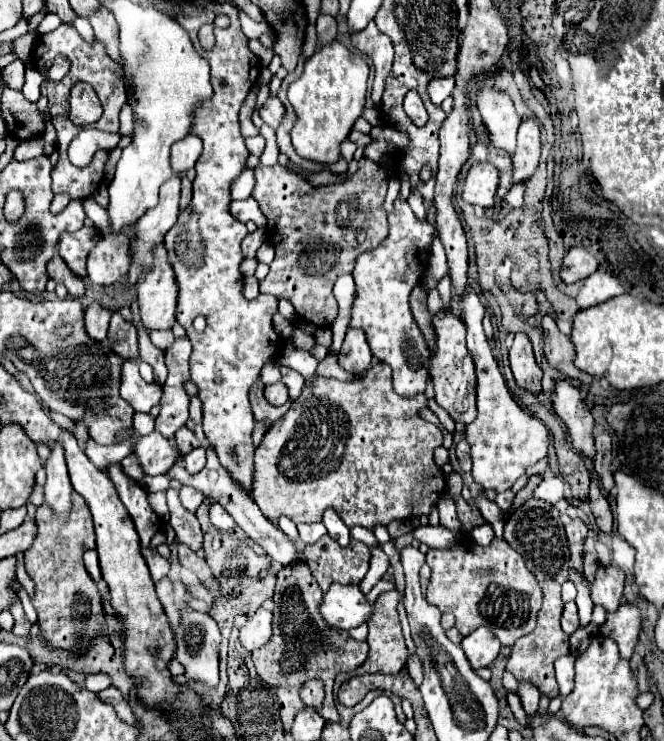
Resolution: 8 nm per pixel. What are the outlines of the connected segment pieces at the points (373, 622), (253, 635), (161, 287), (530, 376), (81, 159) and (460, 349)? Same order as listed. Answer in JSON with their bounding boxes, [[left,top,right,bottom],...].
[[335,589,407,691],[239,607,273,651],[137,247,177,331],[509,333,541,393],[69,129,120,167],[431,311,475,425]]

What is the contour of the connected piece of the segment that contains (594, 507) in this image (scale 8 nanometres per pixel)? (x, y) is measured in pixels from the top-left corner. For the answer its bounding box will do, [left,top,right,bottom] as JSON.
[589,481,613,533]

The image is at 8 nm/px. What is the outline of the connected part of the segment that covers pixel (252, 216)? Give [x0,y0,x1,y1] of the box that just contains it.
[231,197,267,227]

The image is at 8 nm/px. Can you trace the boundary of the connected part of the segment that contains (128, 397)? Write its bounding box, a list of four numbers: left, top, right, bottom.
[121,361,161,413]

